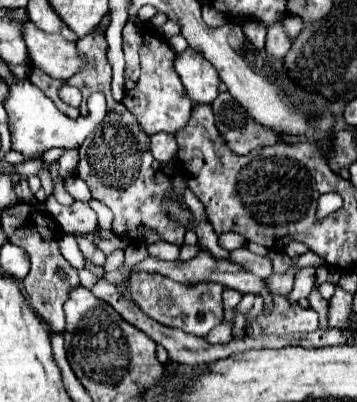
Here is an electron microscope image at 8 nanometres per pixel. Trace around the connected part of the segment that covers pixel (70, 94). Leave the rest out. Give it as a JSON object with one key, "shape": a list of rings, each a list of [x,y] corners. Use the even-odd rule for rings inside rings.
{"shape":[[[63,84],[59,88],[59,98],[69,104],[69,106],[79,106],[81,104],[81,94],[79,94],[79,88],[75,86],[69,86],[69,84]]]}

